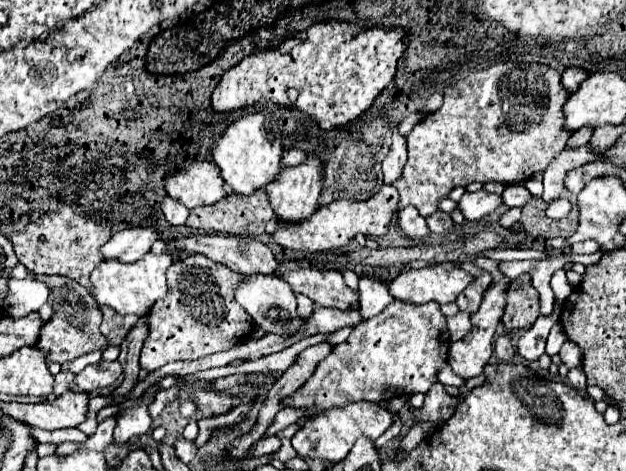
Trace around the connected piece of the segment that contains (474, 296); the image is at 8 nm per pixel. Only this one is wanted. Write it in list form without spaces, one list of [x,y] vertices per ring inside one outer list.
[[[462,263],[462,265],[458,265],[458,267],[470,271],[472,277],[474,277],[474,281],[458,295],[456,303],[458,303],[460,311],[476,313],[478,307],[480,307],[480,301],[482,301],[482,295],[484,295],[484,291],[486,291],[486,287],[490,287],[490,283],[492,283],[492,277],[490,277],[490,273],[480,271],[480,269],[476,269],[474,265],[470,265],[470,263]]]

